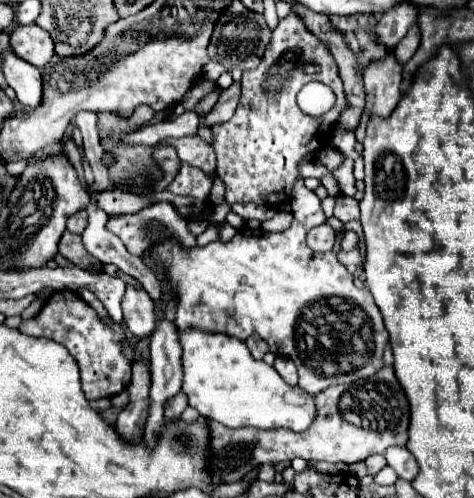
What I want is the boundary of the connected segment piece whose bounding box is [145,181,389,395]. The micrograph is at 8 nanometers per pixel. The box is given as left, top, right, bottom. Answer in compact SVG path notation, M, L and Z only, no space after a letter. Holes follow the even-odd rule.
M297 181L297 183L299 183L299 185L295 185L295 189L293 189L293 217L295 217L295 219L293 219L291 227L285 229L285 231L281 231L281 233L265 233L263 229L255 229L255 231L253 231L253 229L241 229L241 231L237 231L237 235L235 235L231 241L221 241L221 239L217 239L217 241L213 241L213 243L207 243L205 247L199 247L199 245L195 245L195 247L185 247L185 245L181 245L177 237L167 235L165 225L161 225L159 221L149 221L149 223L145 225L145 233L147 233L147 235L151 235L151 233L155 235L155 239L151 241L149 259L165 273L165 279L171 283L173 293L177 295L177 319L175 319L177 329L185 329L185 327L193 325L193 327L201 327L201 329L211 331L211 333L221 331L221 333L239 337L239 339L243 339L243 341L245 341L249 335L257 333L257 335L269 345L269 351L271 351L273 355L277 355L277 357L289 357L289 359L295 363L295 367L297 367L297 371L299 371L299 385L301 385L301 389L305 389L307 393L313 395L313 393L319 393L319 391L323 391L323 389L327 389L327 387L331 387L331 385L347 385L347 383L353 383L353 381L357 381L357 379L361 379L361 377L369 377L369 375L377 373L377 371L383 367L383 349L385 349L385 343L389 341L389 337L387 337L387 329L385 329L385 325L383 325L381 311L379 311L379 307L375 305L371 293L361 291L361 289L357 289L357 287L353 285L353 275L351 275L351 273L345 269L345 265L337 259L337 253L335 253L333 249L327 251L327 253L313 253L313 251L307 247L305 235L307 235L309 229L313 229L315 225L325 223L325 213L323 213L323 209L321 209L321 199L319 199L313 191L309 191L309 189L303 185L303 181ZM333 297L341 297L343 301L353 301L353 303L335 303Z

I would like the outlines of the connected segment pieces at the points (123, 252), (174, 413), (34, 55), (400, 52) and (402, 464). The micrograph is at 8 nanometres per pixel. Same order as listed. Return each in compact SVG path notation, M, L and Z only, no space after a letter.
M93 199L87 207L89 219L87 219L87 227L83 231L83 245L85 249L97 257L103 263L113 263L119 269L123 269L125 273L129 273L131 277L137 277L137 281L141 281L143 289L153 297L153 301L159 301L161 297L161 285L159 279L155 275L155 271L141 259L141 257L133 257L125 245L121 243L121 239L117 235L113 235L105 225L109 215L101 209L95 207Z
M177 393L175 397L171 397L165 404L165 420L173 421L173 419L179 419L181 413L185 411L185 407L187 407L187 397L183 393Z
M19 25L11 33L11 49L23 61L29 61L37 69L43 69L55 55L55 45L49 33L39 25Z
M413 25L409 29L409 33L405 35L405 39L395 47L393 55L399 61L399 65L405 65L413 57L413 53L417 51L417 47L419 47L419 27Z
M393 447L393 449L387 449L385 451L385 459L387 459L387 465L395 469L395 473L401 477L401 479L407 479L411 481L415 475L417 475L417 461L415 457L407 451L407 447Z

